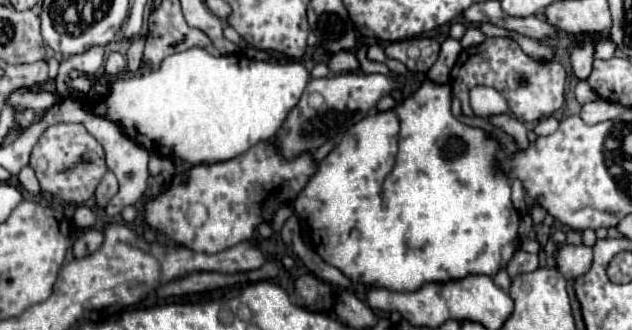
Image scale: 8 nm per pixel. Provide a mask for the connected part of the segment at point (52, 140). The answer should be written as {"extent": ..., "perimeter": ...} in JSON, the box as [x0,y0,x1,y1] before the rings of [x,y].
{"extent":[29,123,107,205],"perimeter":[[[57,123],[47,127],[31,151],[29,165],[35,171],[43,191],[71,205],[81,205],[91,199],[101,177],[107,173],[101,143],[91,137],[81,123]]]}

